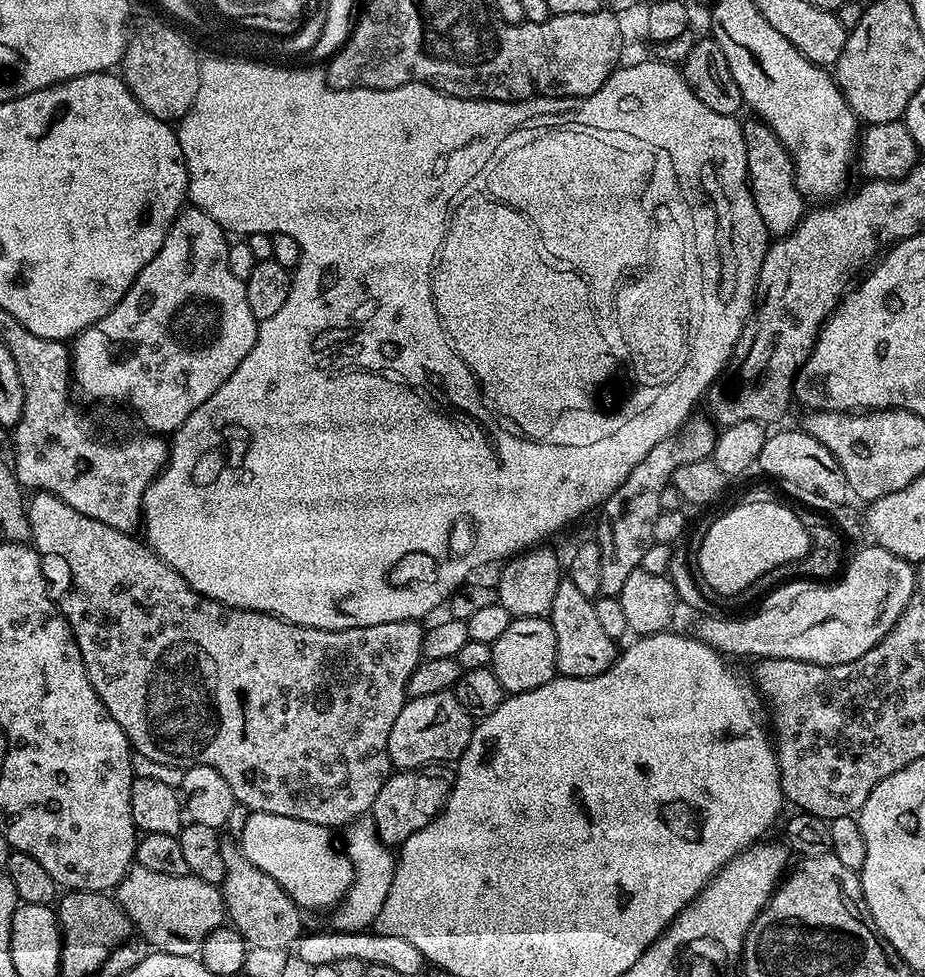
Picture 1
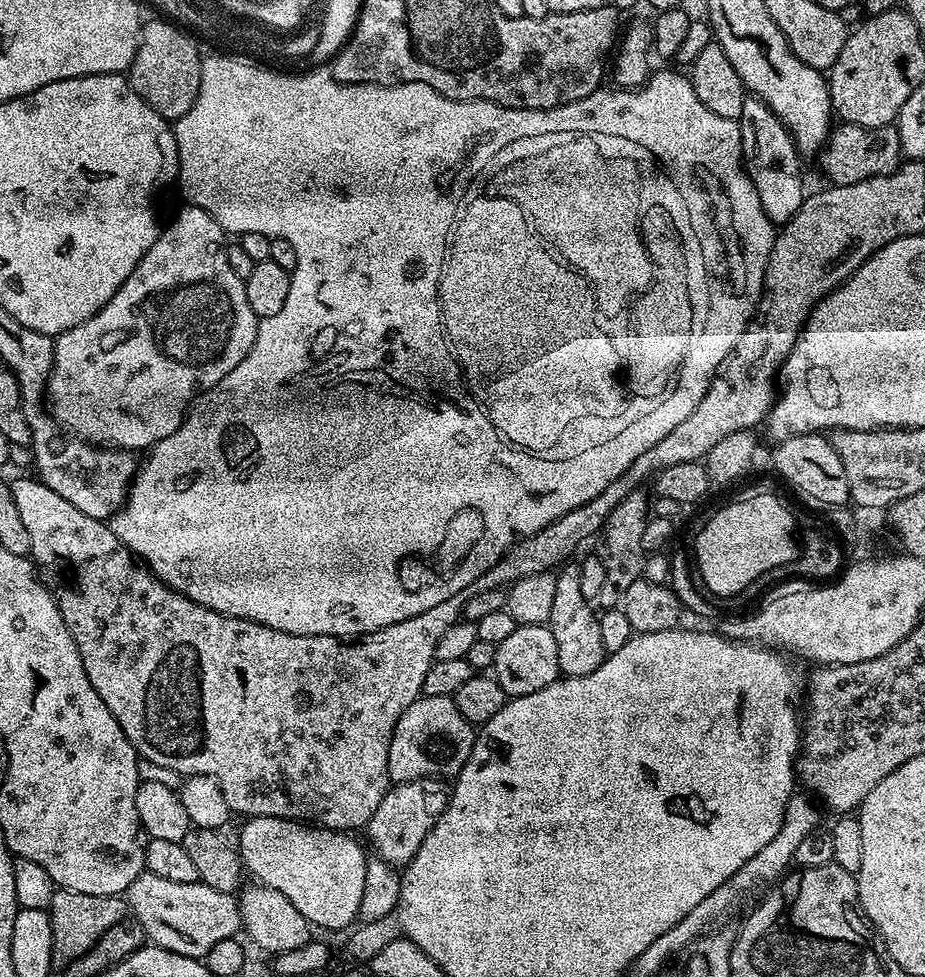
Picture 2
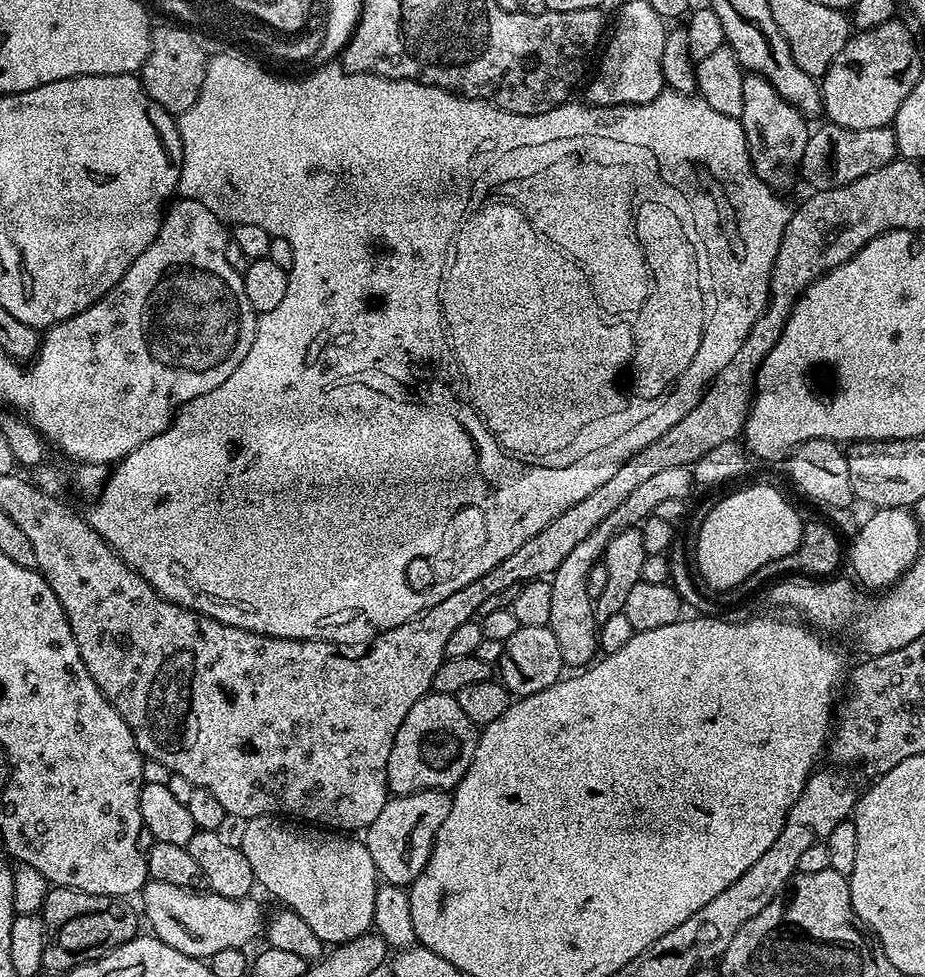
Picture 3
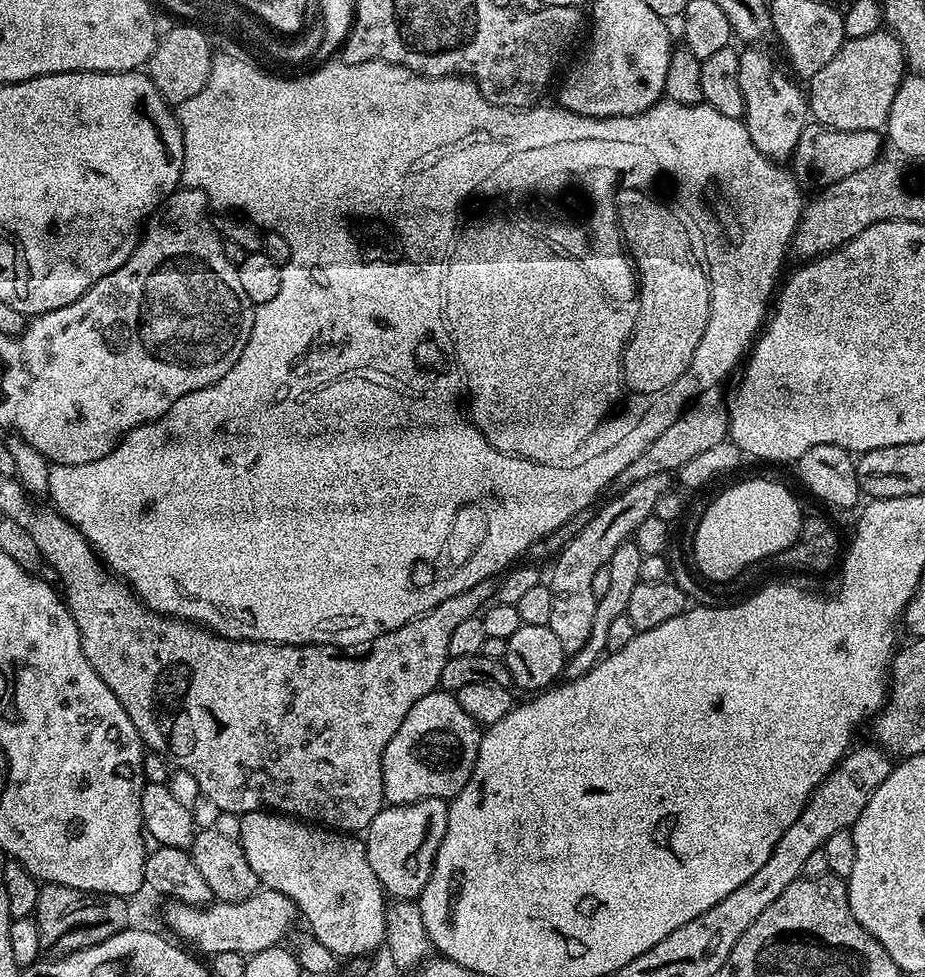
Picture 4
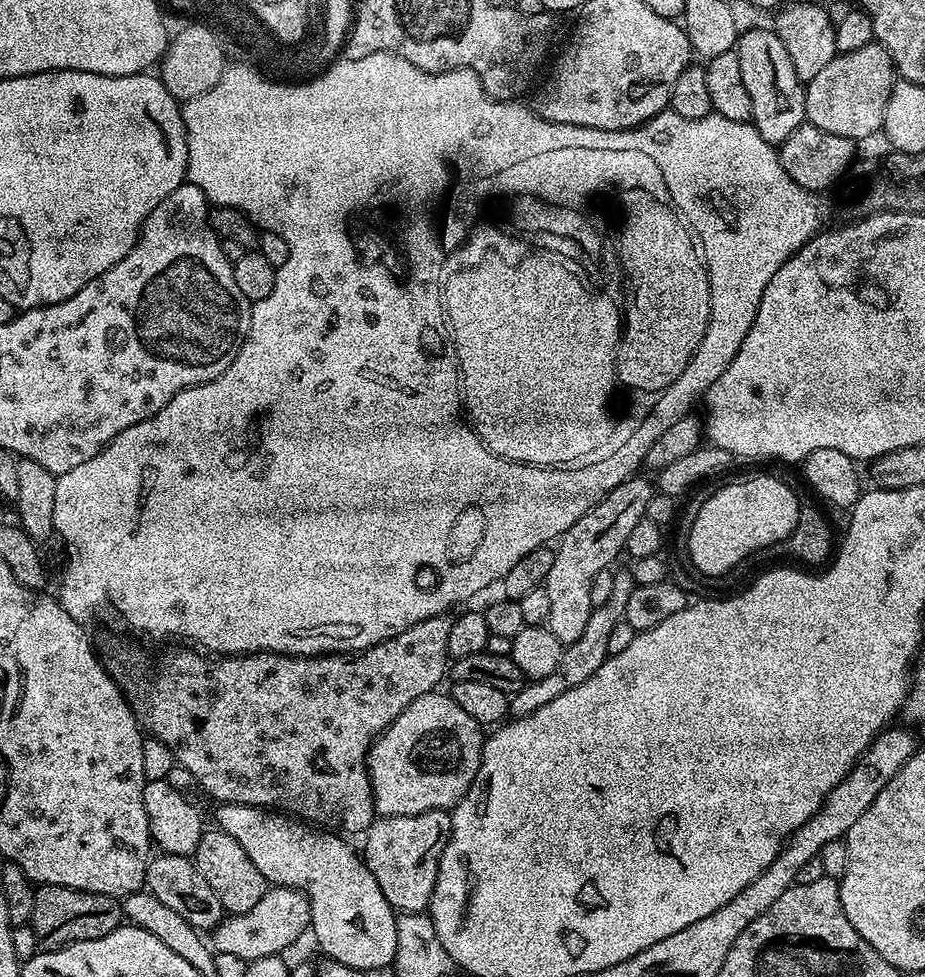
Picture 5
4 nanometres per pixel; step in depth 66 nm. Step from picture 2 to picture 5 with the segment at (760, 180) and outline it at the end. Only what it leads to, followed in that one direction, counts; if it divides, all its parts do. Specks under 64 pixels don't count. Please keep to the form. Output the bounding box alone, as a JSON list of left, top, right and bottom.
[734,27,806,146]

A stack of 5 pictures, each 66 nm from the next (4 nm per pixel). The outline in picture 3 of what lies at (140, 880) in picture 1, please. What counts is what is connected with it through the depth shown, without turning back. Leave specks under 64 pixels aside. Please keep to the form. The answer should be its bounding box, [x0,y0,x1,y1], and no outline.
[142,879,262,958]

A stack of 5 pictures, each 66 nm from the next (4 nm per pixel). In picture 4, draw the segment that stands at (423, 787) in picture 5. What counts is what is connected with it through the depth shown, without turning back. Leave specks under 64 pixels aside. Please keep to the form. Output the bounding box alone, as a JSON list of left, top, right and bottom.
[382,690,481,805]

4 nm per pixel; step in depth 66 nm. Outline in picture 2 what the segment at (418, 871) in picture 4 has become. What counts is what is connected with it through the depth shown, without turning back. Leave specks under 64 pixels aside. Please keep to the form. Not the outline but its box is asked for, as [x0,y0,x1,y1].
[366,776,449,866]

